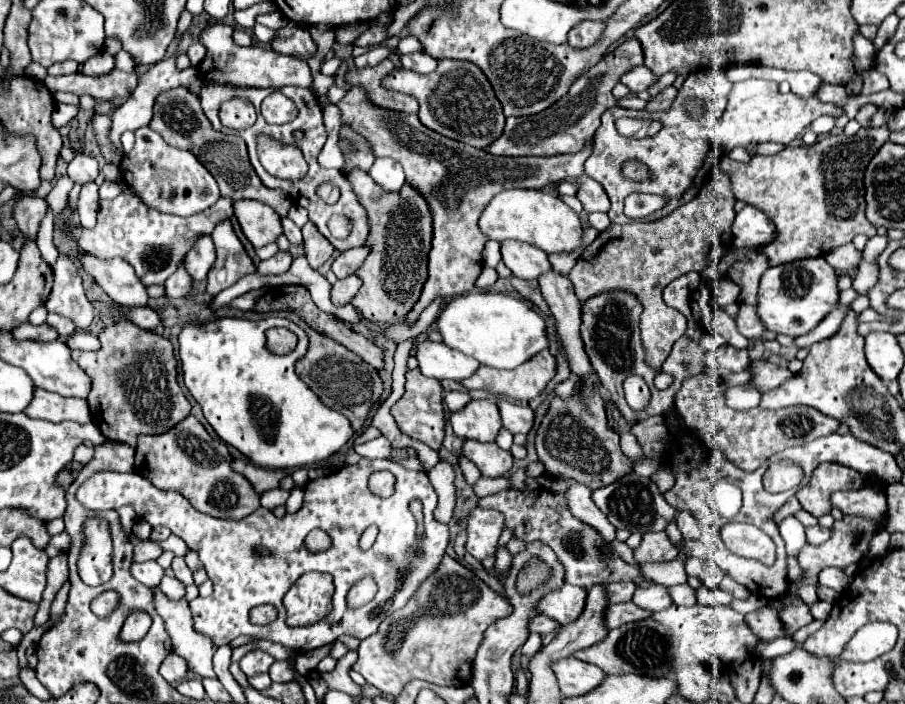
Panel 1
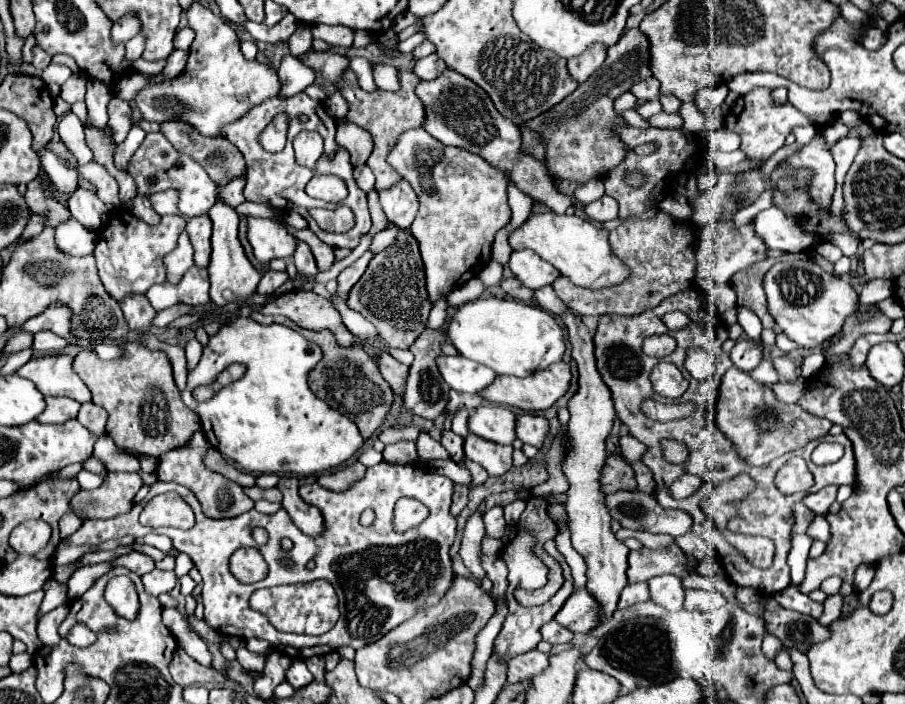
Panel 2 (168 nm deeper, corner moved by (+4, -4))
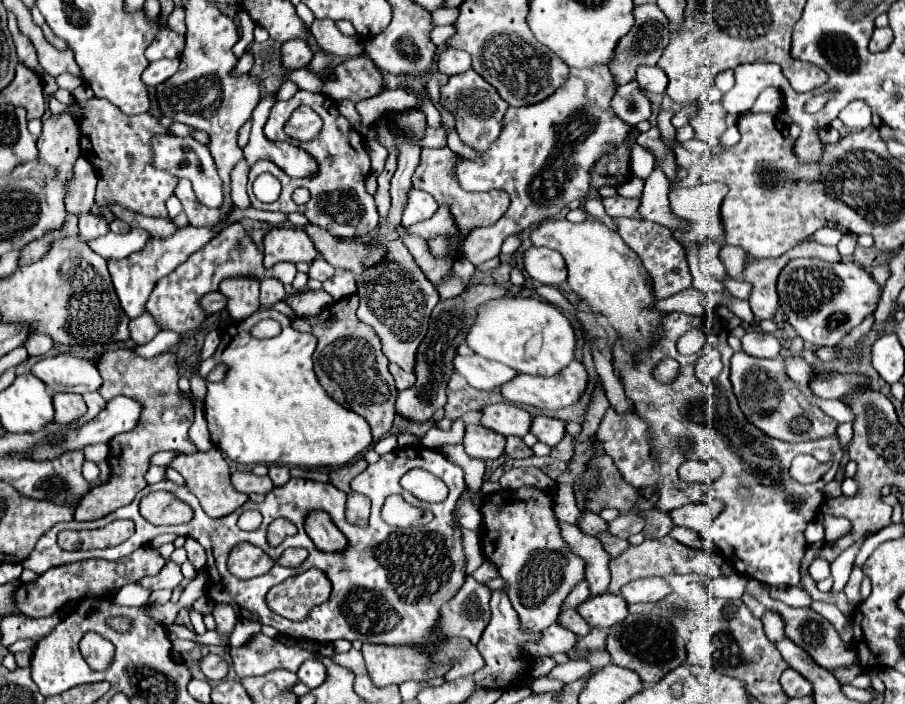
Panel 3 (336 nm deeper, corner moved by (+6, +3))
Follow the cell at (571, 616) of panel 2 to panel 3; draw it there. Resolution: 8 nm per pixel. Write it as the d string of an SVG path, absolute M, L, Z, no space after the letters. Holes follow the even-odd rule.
M610 592L590 596L582 604L578 604L576 610L588 624L604 626L604 628L610 628L612 624L624 620L628 614L626 600L622 596L610 594Z

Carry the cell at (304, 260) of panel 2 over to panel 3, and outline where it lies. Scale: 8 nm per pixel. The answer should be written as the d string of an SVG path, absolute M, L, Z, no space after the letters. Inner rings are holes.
M316 256L312 262L310 262L310 270L308 270L308 278L314 278L314 280L328 280L336 270L322 258L322 256Z

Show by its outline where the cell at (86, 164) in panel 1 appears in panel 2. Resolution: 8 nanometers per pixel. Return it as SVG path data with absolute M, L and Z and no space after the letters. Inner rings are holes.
M78 187L68 203L68 209L72 213L72 217L82 223L86 229L92 231L100 231L102 225L108 221L110 213L106 209L106 205L88 189Z

